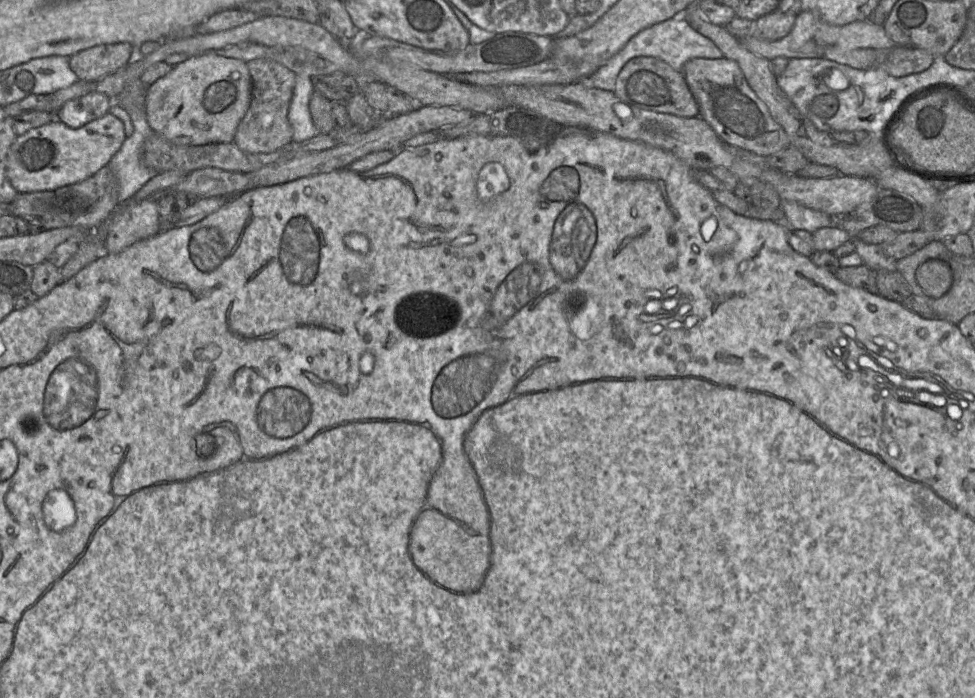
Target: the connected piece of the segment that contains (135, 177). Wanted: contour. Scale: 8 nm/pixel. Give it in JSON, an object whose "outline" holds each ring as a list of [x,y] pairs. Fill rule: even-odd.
{"outline":[[[131,110],[127,112],[133,123],[133,134],[126,137],[119,151],[111,158],[107,166],[110,168],[118,184],[118,200],[121,205],[127,203],[134,194],[139,191],[149,180],[157,174],[148,169],[141,162],[141,151],[145,140],[154,133],[150,128],[143,110]]]}

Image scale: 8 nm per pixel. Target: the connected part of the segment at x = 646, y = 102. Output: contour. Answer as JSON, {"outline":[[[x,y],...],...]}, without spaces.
{"outline":[[[640,56],[629,60],[621,69],[613,92],[621,101],[640,109],[686,118],[699,116],[698,104],[682,72],[675,71],[666,62],[655,57]]]}

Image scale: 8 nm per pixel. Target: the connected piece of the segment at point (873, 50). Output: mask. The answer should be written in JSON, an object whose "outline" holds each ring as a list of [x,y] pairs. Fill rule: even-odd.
{"outline":[[[801,11],[796,16],[792,30],[780,40],[761,40],[752,35],[739,40],[749,51],[769,61],[777,57],[822,58],[860,70],[877,66],[877,63],[882,61],[882,56],[896,46],[881,25],[859,20],[843,26],[834,26],[823,21],[813,11]]]}

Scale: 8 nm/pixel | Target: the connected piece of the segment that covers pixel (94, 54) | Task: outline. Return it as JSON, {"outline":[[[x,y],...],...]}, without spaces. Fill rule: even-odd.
{"outline":[[[126,42],[102,44],[69,57],[69,65],[78,79],[95,82],[128,64],[132,45]]]}

